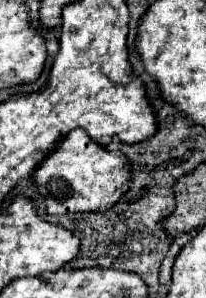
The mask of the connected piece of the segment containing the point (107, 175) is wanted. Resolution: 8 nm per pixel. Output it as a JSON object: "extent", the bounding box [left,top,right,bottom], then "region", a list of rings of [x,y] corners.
{"extent":[31,129,129,215],"region":[[[83,129],[69,131],[55,151],[31,173],[45,209],[49,215],[73,213],[73,211],[97,211],[97,207],[113,207],[129,187],[129,163],[121,151],[107,151],[87,137]]]}

